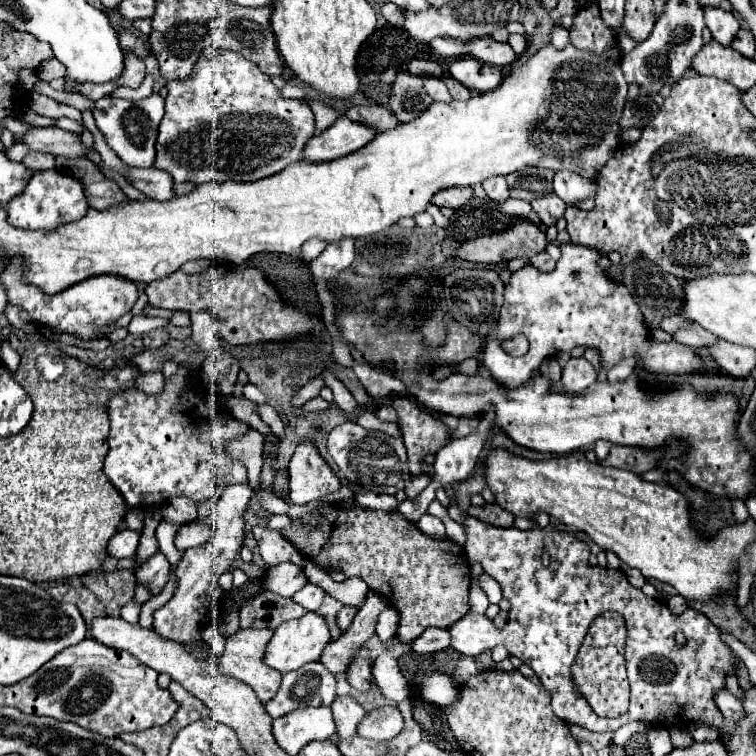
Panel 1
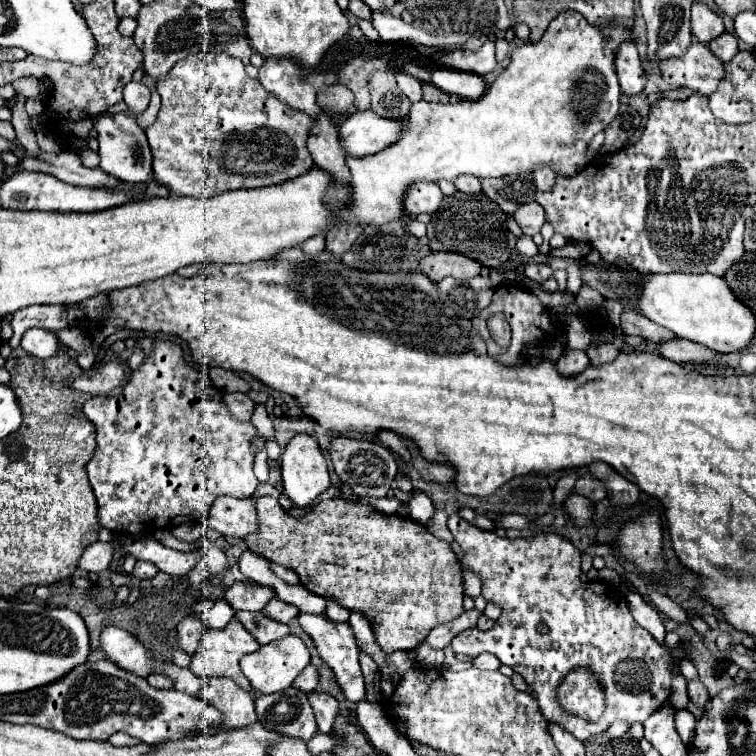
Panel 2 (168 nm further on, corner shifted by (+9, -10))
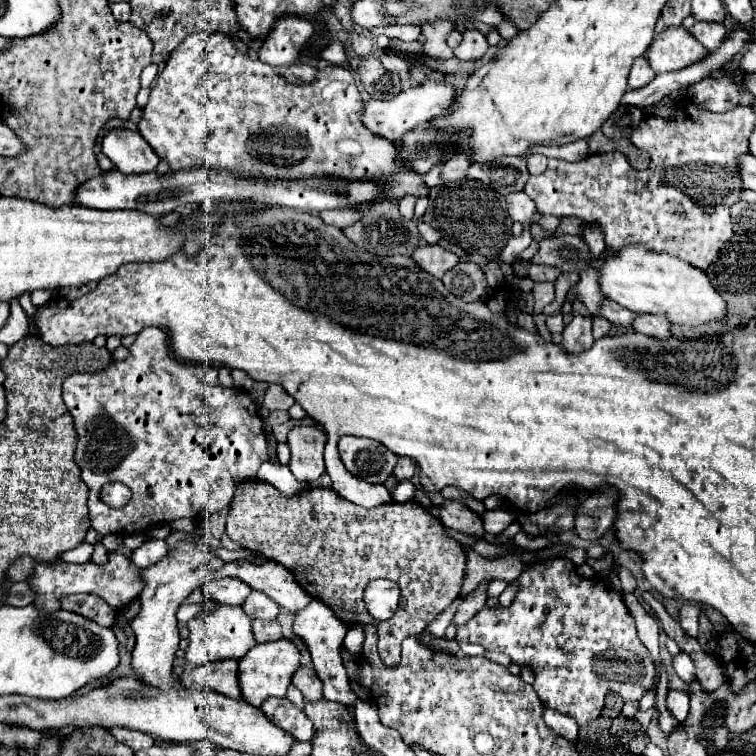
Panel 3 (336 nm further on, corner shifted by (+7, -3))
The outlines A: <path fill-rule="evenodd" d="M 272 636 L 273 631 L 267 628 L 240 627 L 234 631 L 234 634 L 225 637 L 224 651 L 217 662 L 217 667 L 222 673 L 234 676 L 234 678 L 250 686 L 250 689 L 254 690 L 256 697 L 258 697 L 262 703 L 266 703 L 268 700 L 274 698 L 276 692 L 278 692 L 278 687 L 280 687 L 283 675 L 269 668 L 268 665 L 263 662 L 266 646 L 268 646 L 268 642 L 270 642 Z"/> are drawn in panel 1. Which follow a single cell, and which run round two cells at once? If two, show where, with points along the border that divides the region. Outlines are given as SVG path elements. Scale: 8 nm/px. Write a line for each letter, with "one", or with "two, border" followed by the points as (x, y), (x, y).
A: one

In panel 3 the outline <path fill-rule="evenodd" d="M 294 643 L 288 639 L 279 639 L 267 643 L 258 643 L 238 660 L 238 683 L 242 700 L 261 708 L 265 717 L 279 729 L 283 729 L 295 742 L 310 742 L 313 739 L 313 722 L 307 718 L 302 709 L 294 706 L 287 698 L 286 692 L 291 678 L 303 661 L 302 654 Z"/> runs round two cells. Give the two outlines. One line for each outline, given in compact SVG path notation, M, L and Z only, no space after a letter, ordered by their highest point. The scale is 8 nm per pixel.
M279 639L267 643L258 643L238 660L238 683L242 700L260 708L270 697L286 697L291 678L303 661L302 654L294 643L288 639Z
M270 697L260 708L273 725L286 731L295 742L310 742L313 739L313 722L286 697Z

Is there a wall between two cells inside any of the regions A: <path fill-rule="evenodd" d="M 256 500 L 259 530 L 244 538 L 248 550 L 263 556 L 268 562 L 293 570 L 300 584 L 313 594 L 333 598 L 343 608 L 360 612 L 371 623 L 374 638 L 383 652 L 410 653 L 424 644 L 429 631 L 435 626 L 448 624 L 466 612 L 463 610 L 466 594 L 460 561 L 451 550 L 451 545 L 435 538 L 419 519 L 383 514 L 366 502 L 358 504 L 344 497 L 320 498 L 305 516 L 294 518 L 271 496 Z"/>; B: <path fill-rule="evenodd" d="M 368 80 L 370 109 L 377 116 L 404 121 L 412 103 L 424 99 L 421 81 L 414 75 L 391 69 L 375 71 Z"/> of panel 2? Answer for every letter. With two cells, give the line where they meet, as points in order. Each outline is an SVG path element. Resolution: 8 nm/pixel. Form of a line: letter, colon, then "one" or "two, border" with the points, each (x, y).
A: one
B: two, border (395, 70), (393, 75), (396, 84), (411, 103)

